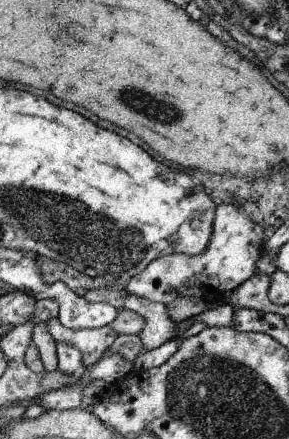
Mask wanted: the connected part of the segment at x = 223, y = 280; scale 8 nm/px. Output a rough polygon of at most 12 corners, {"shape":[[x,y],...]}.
{"shape":[[233,203],[215,209],[201,255],[169,253],[123,287],[161,303],[221,301],[267,237]]}

